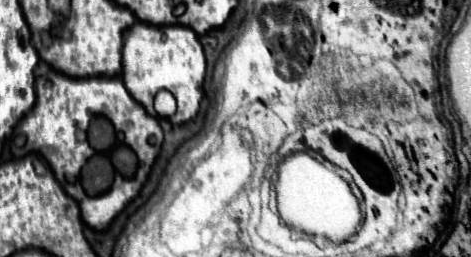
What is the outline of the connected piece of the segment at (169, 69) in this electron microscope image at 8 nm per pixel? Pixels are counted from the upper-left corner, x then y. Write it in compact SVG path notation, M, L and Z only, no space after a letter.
M137 21L125 31L123 43L123 73L121 79L135 95L137 103L143 103L149 115L155 115L153 99L157 91L171 91L177 99L177 113L169 119L173 125L183 125L191 121L203 99L203 79L205 79L205 53L193 29L183 25L147 25Z

